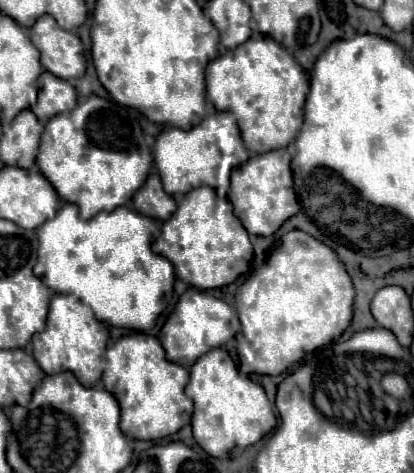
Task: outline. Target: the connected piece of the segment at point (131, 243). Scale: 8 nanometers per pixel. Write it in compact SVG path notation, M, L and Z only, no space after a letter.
M65 204L57 210L53 220L47 220L37 228L39 248L37 248L37 264L33 274L51 290L59 294L73 294L81 302L89 304L97 316L97 320L107 322L117 328L131 330L151 330L155 326L157 316L171 304L173 300L173 282L175 272L167 258L151 252L153 240L153 220L141 216L139 212L121 206L113 212L101 212L93 220L81 220L75 204Z

